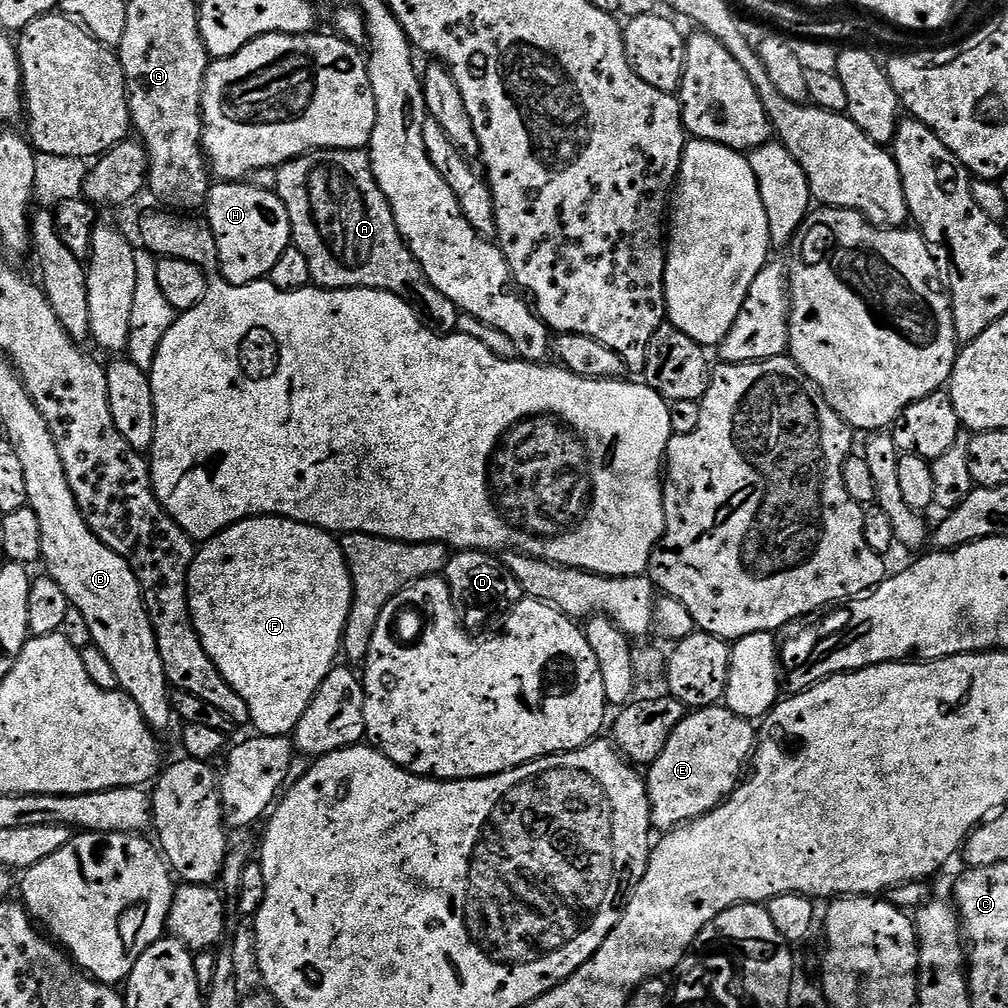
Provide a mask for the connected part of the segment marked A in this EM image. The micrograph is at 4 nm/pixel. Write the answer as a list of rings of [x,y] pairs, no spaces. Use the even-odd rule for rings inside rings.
[[[326,148],[307,152],[297,160],[280,165],[276,177],[278,186],[275,193],[282,206],[286,206],[286,214],[290,214],[292,244],[306,254],[315,287],[377,288],[379,292],[389,292],[407,302],[431,332],[446,336],[457,331],[461,311],[454,302],[450,302],[450,298],[446,298],[446,294],[439,292],[428,281],[428,275],[409,250],[394,222],[390,202],[374,178],[372,157],[367,151],[359,148]]]

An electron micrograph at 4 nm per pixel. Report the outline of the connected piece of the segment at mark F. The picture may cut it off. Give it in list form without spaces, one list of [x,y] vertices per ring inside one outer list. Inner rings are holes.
[[[254,516],[251,520],[231,524],[225,532],[220,532],[211,540],[205,540],[199,545],[188,575],[188,605],[192,625],[206,654],[212,659],[214,666],[218,666],[222,678],[226,678],[226,682],[234,686],[242,702],[246,702],[250,710],[251,727],[256,727],[253,729],[261,736],[288,736],[295,733],[302,714],[306,714],[306,706],[310,706],[318,686],[322,686],[326,674],[330,674],[330,670],[341,655],[346,622],[352,609],[352,579],[340,549],[339,539],[331,532],[315,528],[313,524],[288,520],[284,516]]]

